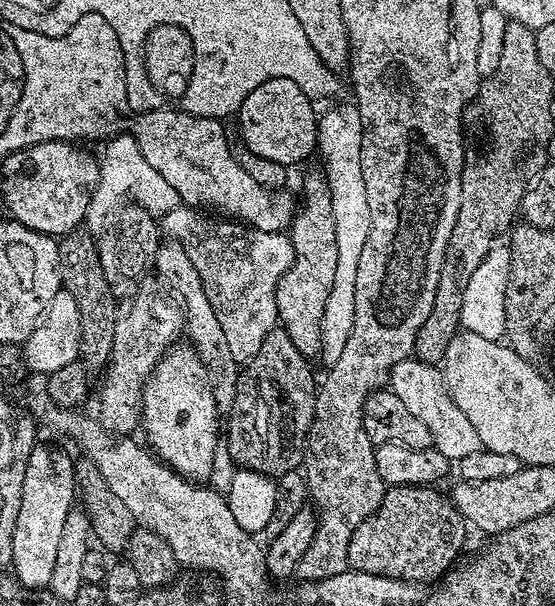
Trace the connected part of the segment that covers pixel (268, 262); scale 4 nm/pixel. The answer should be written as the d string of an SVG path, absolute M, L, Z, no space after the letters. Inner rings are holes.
M180 206L162 213L161 228L172 241L180 244L193 262L193 270L201 280L205 298L217 314L221 334L229 345L229 354L242 366L261 350L265 334L279 324L277 314L277 282L289 270L295 255L290 235L248 228L230 218L202 216L202 211Z

